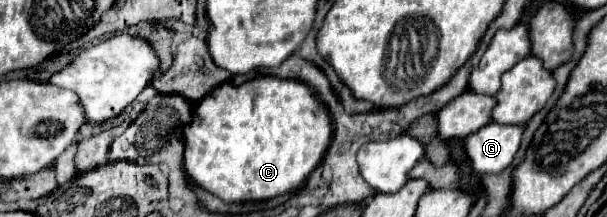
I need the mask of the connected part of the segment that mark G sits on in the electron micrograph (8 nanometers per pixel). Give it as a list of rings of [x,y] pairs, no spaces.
[[[490,122],[466,138],[466,154],[478,174],[498,174],[508,168],[522,144],[522,126]]]

